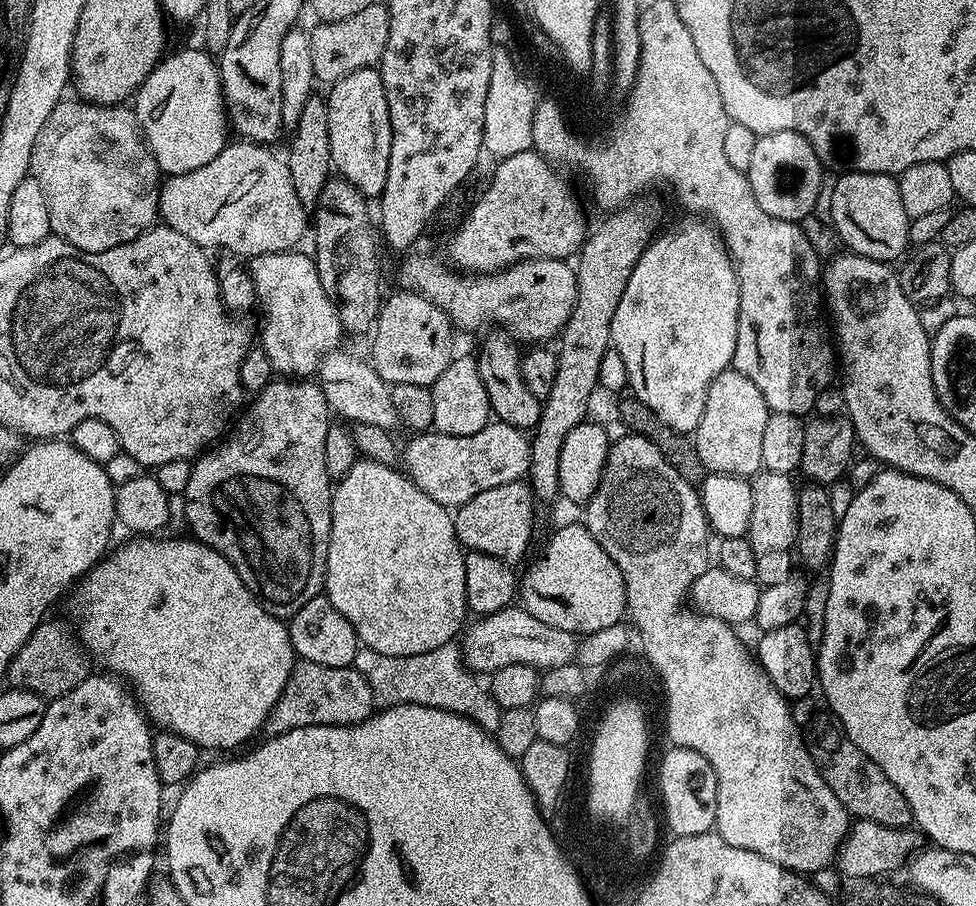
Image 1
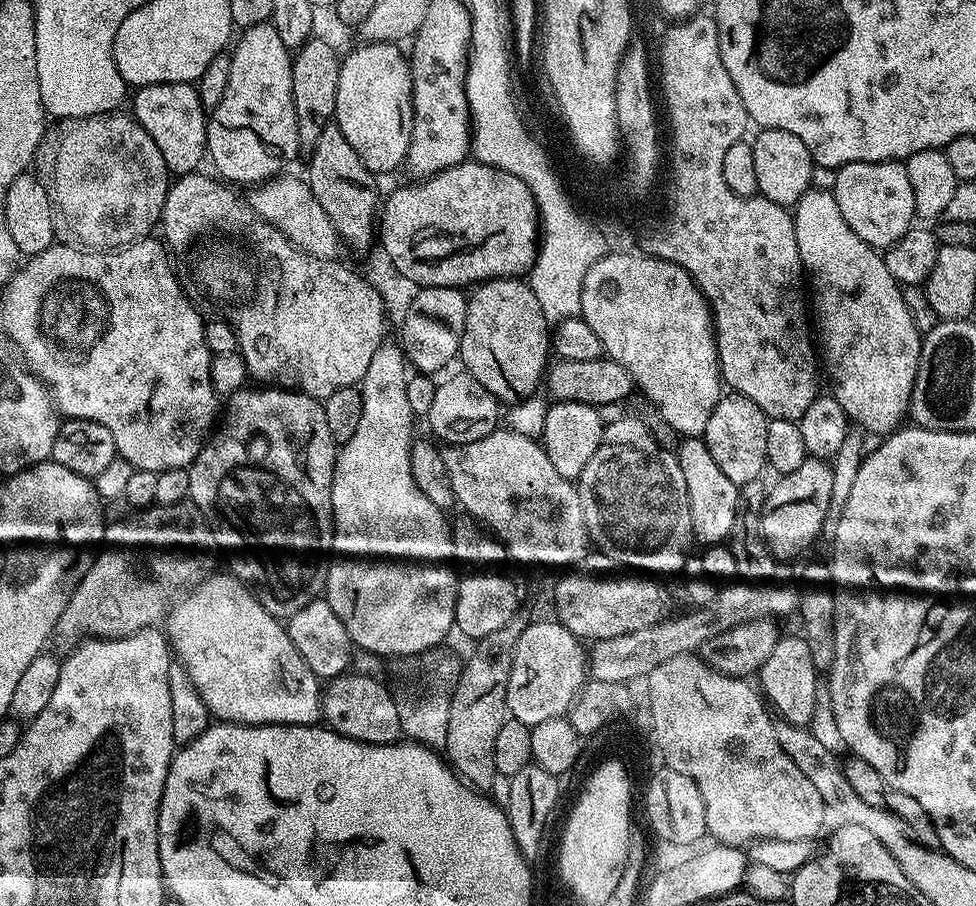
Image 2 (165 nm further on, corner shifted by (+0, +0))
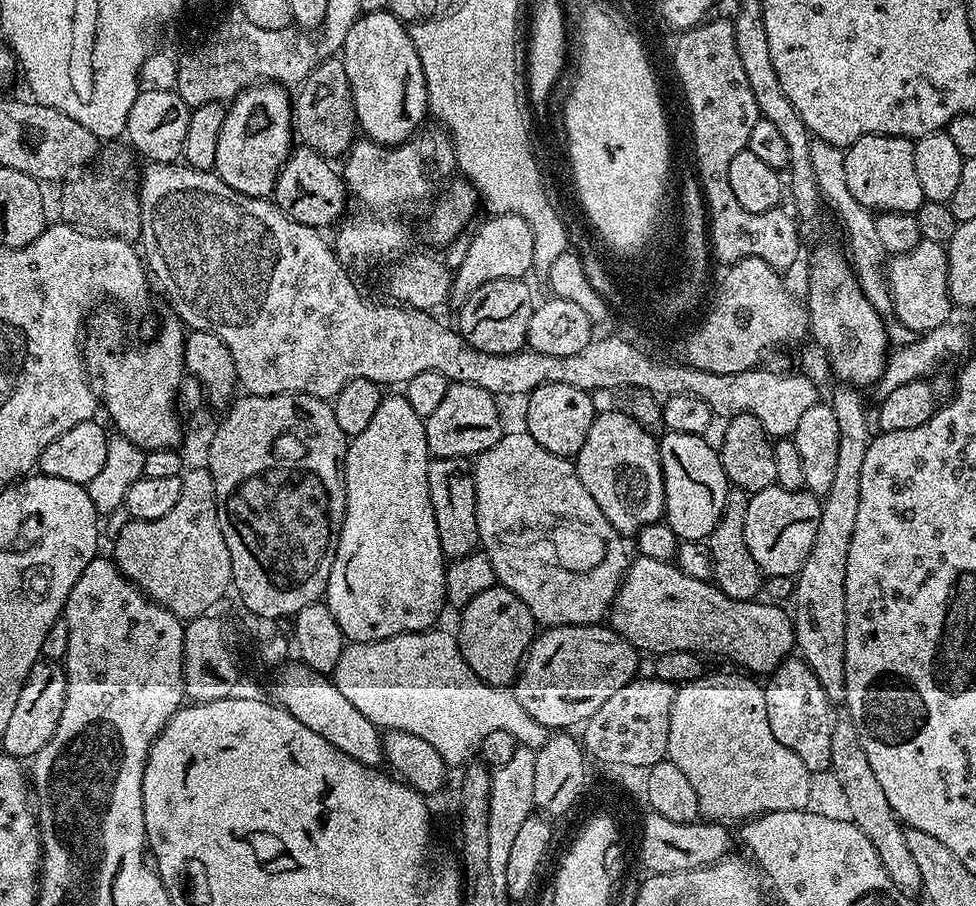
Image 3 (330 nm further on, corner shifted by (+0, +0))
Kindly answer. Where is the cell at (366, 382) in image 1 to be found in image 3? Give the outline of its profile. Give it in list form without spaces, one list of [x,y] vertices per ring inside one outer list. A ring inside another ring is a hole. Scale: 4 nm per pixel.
[[[526,430],[519,431],[505,431],[501,435],[500,441],[494,446],[490,446],[490,450],[486,450],[475,457],[473,464],[476,465],[471,465],[470,471],[476,491],[479,547],[484,555],[490,558],[490,566],[494,566],[497,581],[503,587],[510,589],[515,596],[522,598],[522,602],[526,602],[526,610],[530,610],[530,614],[541,625],[599,624],[609,615],[612,599],[615,598],[616,592],[620,589],[620,581],[624,579],[624,574],[628,570],[630,555],[628,556],[627,550],[624,549],[625,537],[616,532],[610,526],[610,522],[606,522],[606,516],[602,514],[602,510],[598,510],[598,502],[594,502],[594,498],[590,498],[590,490],[586,490],[586,486],[582,486],[582,482],[576,473],[575,463],[569,457],[550,454],[550,450],[546,450],[542,446],[538,446],[538,442],[534,442],[534,438],[529,432]]]

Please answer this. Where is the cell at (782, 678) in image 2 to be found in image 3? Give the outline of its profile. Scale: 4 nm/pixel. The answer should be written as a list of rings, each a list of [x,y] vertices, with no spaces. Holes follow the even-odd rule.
[[[789,655],[767,677],[768,684],[763,685],[766,698],[766,718],[770,722],[770,730],[774,738],[786,746],[786,750],[794,750],[802,762],[806,762],[809,773],[817,774],[828,770],[831,766],[830,738],[834,719],[833,705],[826,690],[822,690],[822,682],[814,678],[814,670],[799,655]]]

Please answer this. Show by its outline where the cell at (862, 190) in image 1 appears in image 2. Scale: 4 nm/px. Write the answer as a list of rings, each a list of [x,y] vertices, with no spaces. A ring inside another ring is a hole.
[[[899,160],[842,165],[836,174],[834,195],[846,226],[877,250],[887,250],[899,242],[917,219],[908,166]]]

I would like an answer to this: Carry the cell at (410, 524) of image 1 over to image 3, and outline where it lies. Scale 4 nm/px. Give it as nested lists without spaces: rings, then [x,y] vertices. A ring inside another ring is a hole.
[[[403,394],[396,396],[385,395],[381,399],[374,418],[366,425],[362,434],[351,437],[348,452],[344,456],[344,489],[346,490],[346,506],[344,507],[344,521],[340,537],[336,543],[336,557],[334,566],[330,570],[326,603],[330,614],[334,614],[334,622],[342,630],[342,634],[352,642],[374,643],[382,639],[394,638],[395,635],[404,635],[407,632],[427,632],[440,616],[440,611],[446,608],[446,593],[444,591],[444,570],[446,557],[442,554],[442,546],[438,542],[438,530],[434,526],[434,506],[430,502],[428,489],[428,462],[430,453],[426,442],[424,429],[425,417],[414,414],[410,402],[406,402]]]

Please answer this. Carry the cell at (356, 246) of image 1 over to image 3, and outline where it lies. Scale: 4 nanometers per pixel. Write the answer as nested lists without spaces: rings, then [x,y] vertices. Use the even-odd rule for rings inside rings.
[[[339,55],[321,59],[297,92],[300,93],[294,96],[292,124],[299,143],[331,161],[343,157],[358,139],[354,98],[343,59]]]

